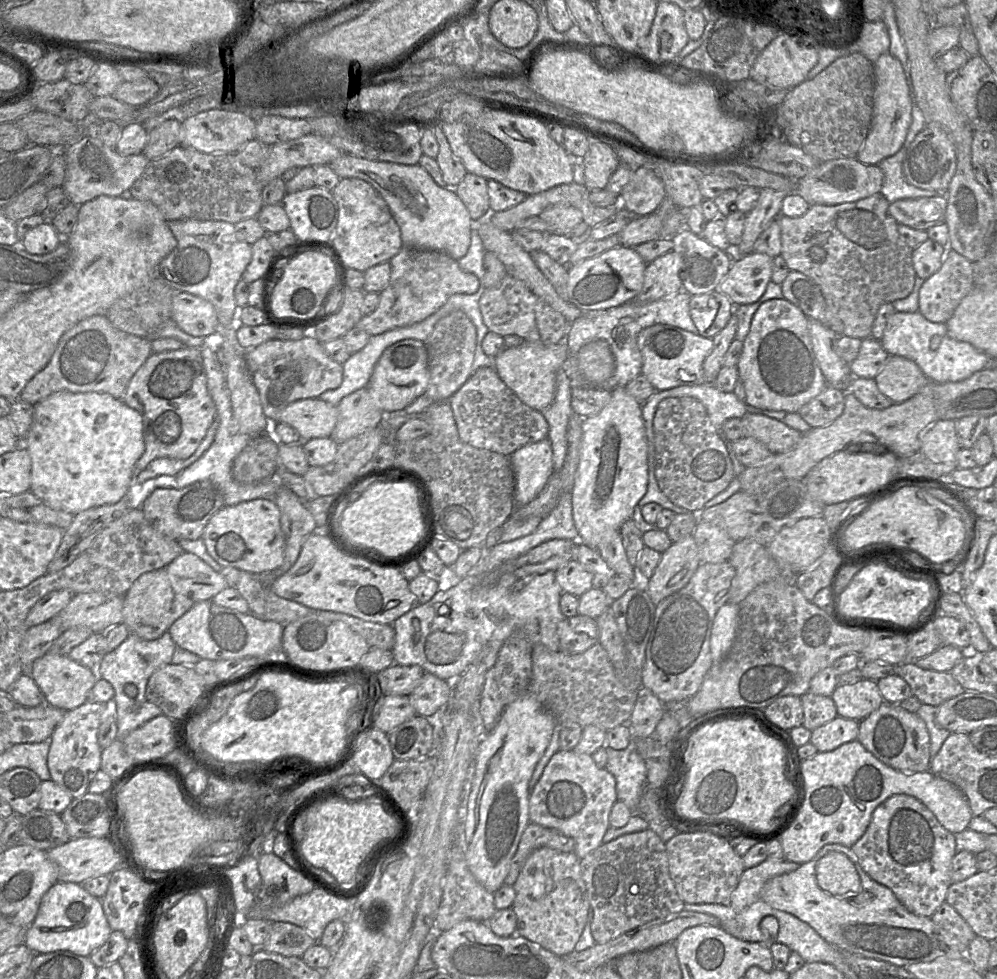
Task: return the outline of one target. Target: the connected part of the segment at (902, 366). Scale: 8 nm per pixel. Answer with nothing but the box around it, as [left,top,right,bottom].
[874,355,930,403]

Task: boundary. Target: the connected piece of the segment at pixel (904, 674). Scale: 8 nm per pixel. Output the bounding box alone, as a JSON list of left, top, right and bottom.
[893,662,965,707]

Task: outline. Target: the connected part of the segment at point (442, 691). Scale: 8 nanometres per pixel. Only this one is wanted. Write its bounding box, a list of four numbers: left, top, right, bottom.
[408,673,451,717]

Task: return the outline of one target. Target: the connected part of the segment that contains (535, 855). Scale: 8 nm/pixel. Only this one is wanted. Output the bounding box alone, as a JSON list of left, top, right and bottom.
[511,848,590,957]

